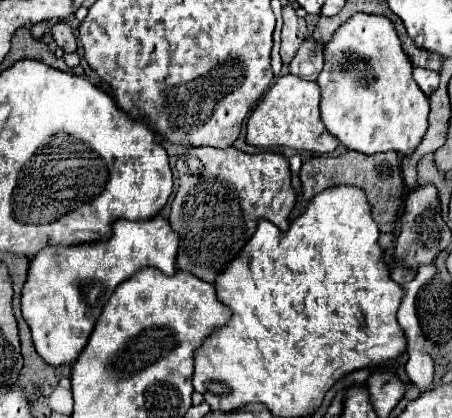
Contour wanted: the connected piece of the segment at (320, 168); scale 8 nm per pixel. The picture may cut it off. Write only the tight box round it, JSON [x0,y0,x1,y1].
[289,152,405,232]

